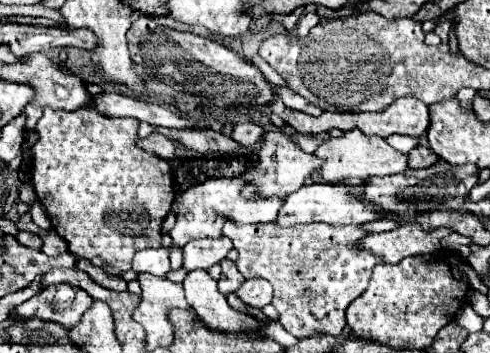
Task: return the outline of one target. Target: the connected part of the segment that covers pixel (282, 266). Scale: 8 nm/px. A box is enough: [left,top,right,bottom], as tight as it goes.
[223,221,381,337]

